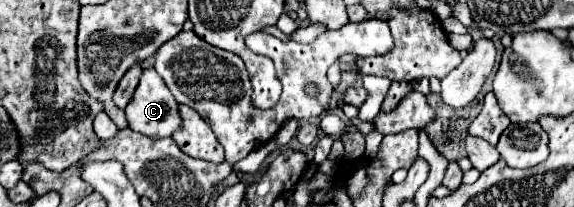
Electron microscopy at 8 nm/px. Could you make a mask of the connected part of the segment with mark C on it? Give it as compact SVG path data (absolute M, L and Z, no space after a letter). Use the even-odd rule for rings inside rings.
M153 67L143 71L125 115L133 131L149 137L169 137L181 127L177 101Z

